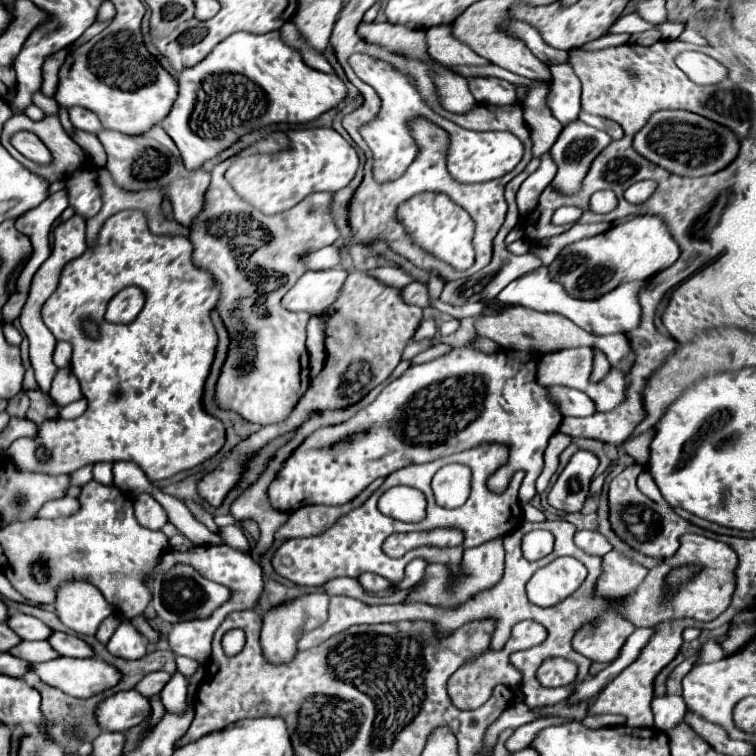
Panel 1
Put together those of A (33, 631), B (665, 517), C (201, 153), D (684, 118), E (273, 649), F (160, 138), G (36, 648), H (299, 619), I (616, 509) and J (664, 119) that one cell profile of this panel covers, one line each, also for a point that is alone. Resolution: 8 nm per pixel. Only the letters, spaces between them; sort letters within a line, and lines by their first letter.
A
B I
C
D J
E H
F
G

